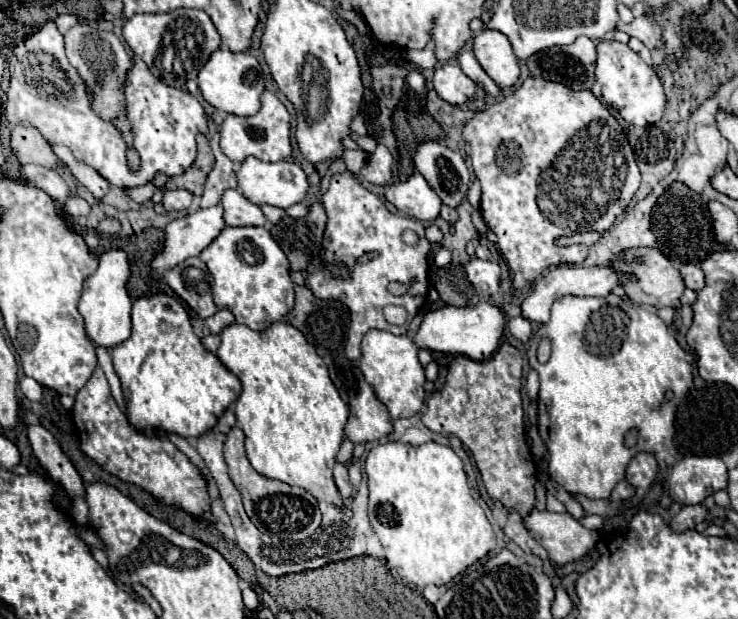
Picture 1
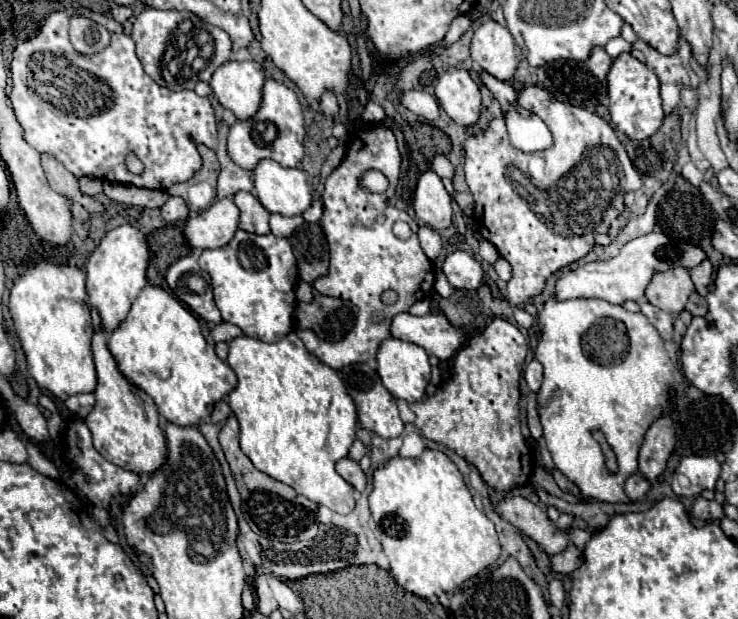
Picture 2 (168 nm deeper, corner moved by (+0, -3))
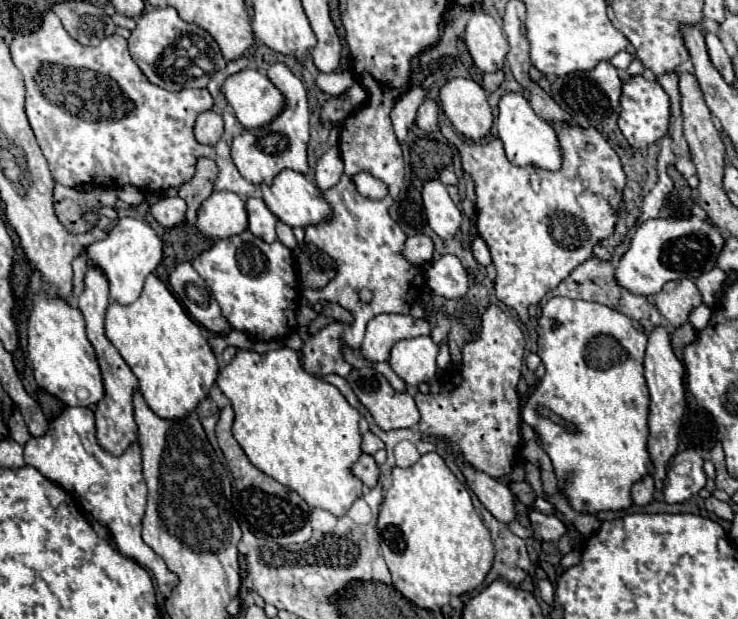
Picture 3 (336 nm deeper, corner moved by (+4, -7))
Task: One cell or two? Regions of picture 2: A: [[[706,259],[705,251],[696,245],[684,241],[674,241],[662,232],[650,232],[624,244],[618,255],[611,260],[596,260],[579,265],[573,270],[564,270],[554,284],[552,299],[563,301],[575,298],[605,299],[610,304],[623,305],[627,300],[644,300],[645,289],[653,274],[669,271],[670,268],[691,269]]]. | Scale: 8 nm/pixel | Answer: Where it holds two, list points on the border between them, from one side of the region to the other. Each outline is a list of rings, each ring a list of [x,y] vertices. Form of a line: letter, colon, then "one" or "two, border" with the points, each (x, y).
A: one

